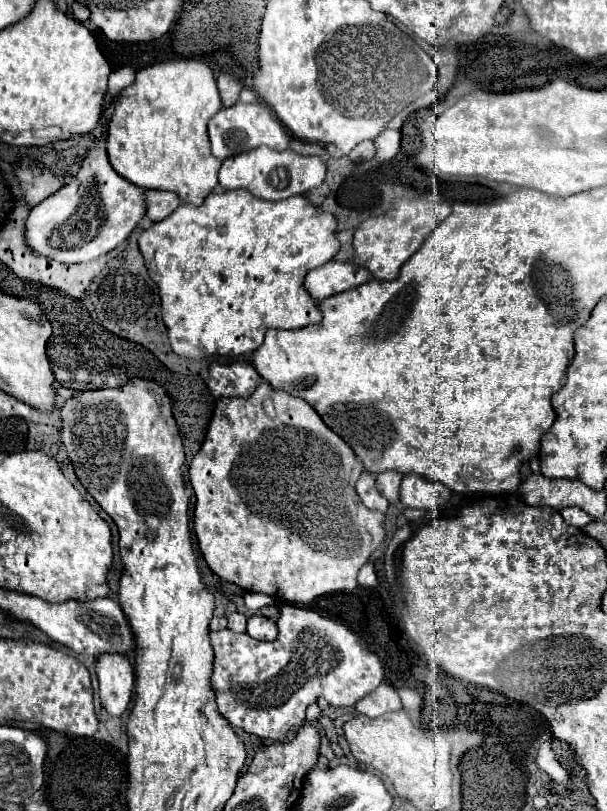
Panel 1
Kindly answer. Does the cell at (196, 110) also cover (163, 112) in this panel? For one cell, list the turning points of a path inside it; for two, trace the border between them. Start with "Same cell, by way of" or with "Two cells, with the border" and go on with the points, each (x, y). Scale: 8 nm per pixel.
Same cell, by way of (180, 102)

